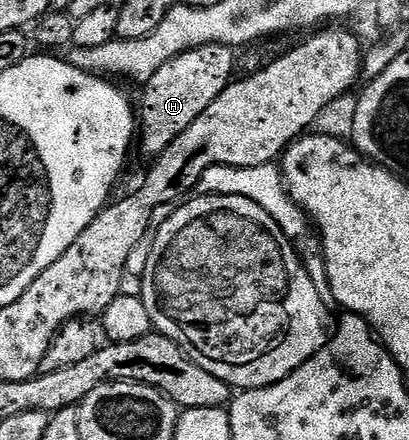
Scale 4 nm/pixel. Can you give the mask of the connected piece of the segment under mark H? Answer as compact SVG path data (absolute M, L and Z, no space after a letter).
M227 44L196 46L160 66L152 78L141 89L140 104L140 144L142 152L149 158L157 158L216 102L218 95L235 79L236 52Z

